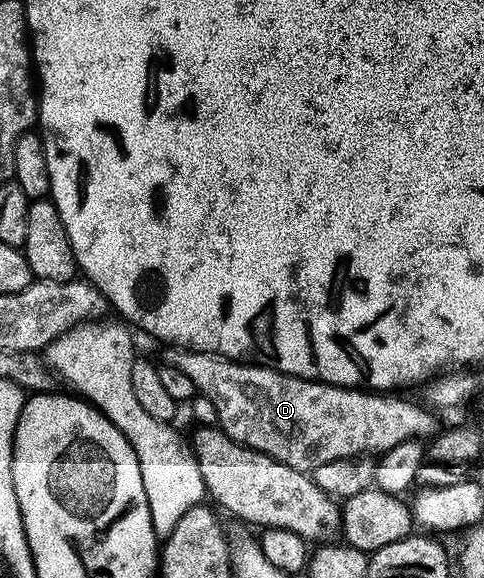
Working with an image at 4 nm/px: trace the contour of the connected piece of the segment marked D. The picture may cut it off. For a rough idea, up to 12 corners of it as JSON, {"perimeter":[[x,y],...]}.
{"perimeter":[[170,347],[237,444],[312,471],[435,436],[429,408]]}

